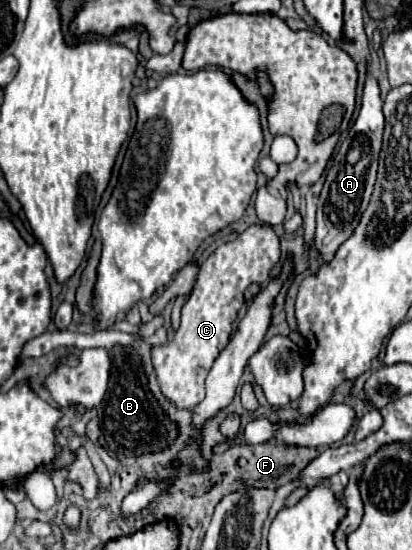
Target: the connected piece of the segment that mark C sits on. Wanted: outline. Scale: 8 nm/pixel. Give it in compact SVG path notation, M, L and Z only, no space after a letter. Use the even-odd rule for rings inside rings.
M252 225L236 241L222 243L198 271L196 285L182 307L182 323L172 343L152 349L162 393L178 407L192 409L204 399L204 381L214 359L228 345L232 323L244 305L244 289L250 283L266 283L270 269L280 259L280 241L270 225Z

